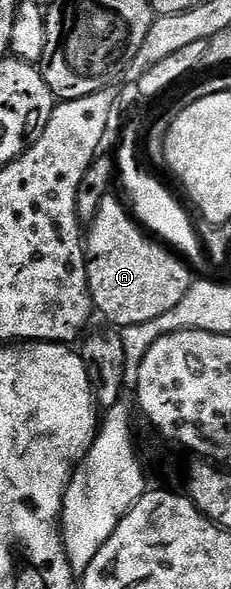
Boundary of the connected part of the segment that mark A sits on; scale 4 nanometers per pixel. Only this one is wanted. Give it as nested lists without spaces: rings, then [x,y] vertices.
[[[104,197],[87,227],[84,267],[95,313],[113,322],[113,327],[127,328],[146,324],[146,320],[154,320],[162,316],[162,312],[170,312],[170,308],[186,296],[194,275],[171,249],[165,248],[141,229],[123,201],[120,203],[112,197]]]

